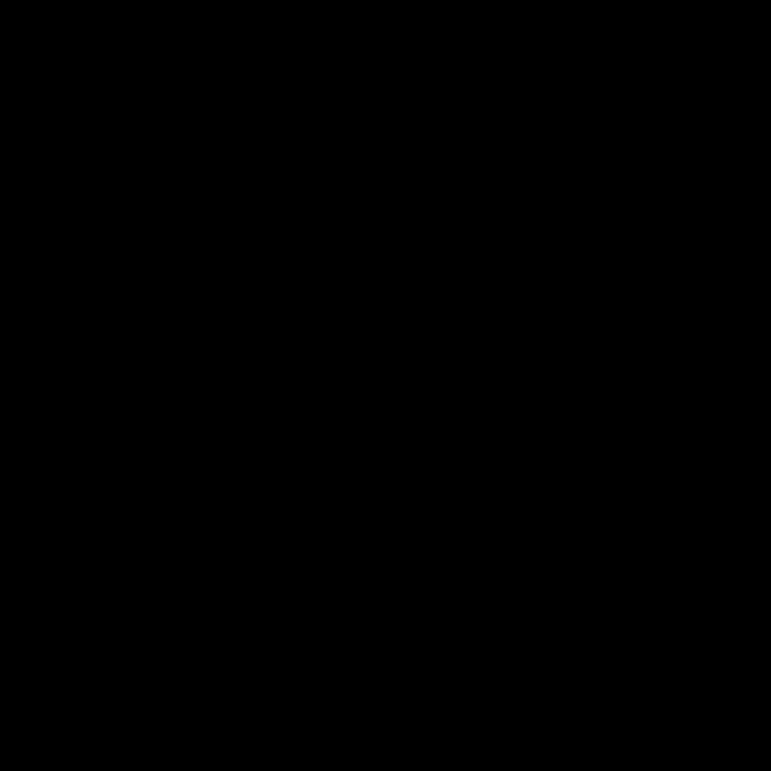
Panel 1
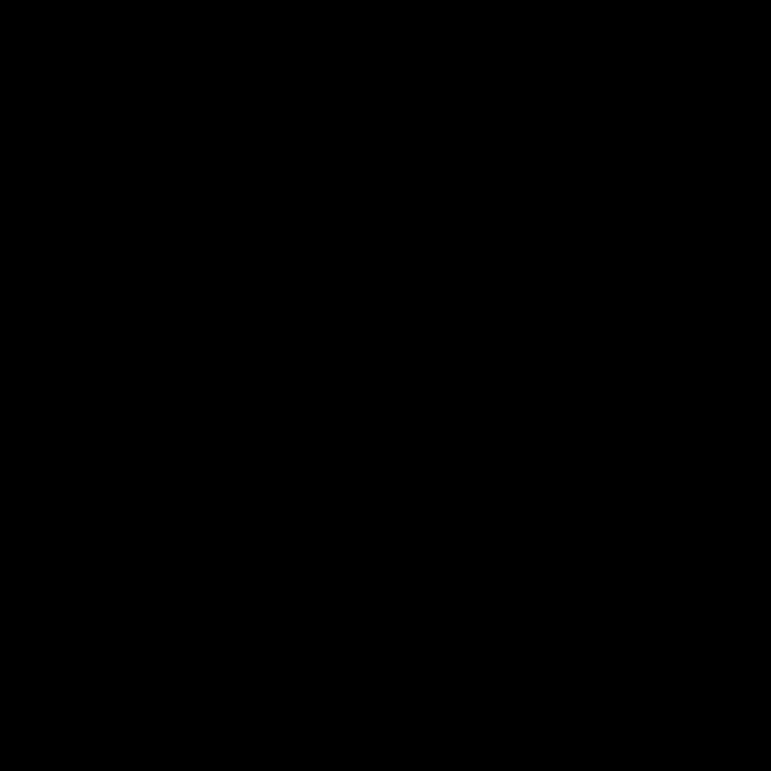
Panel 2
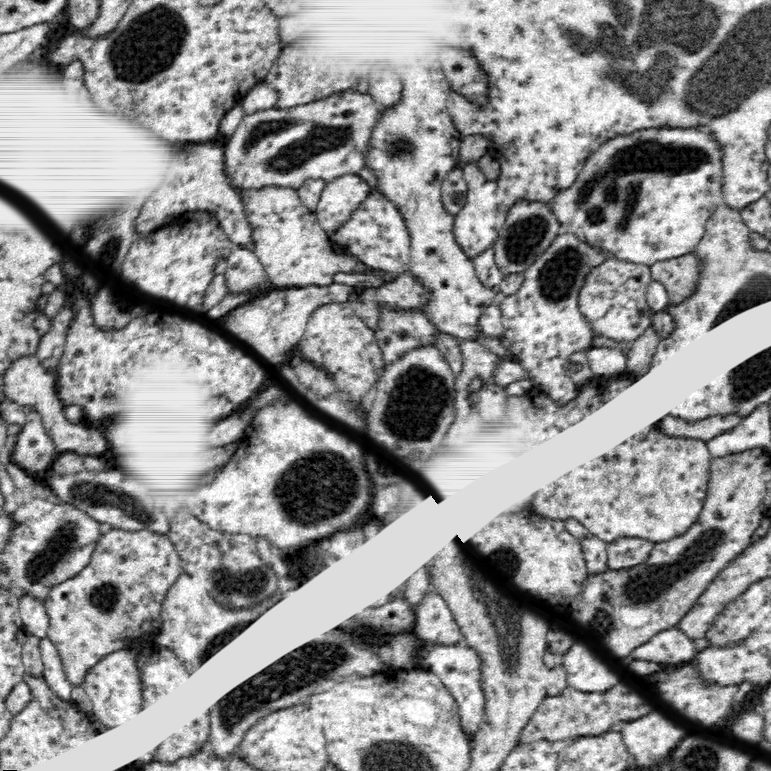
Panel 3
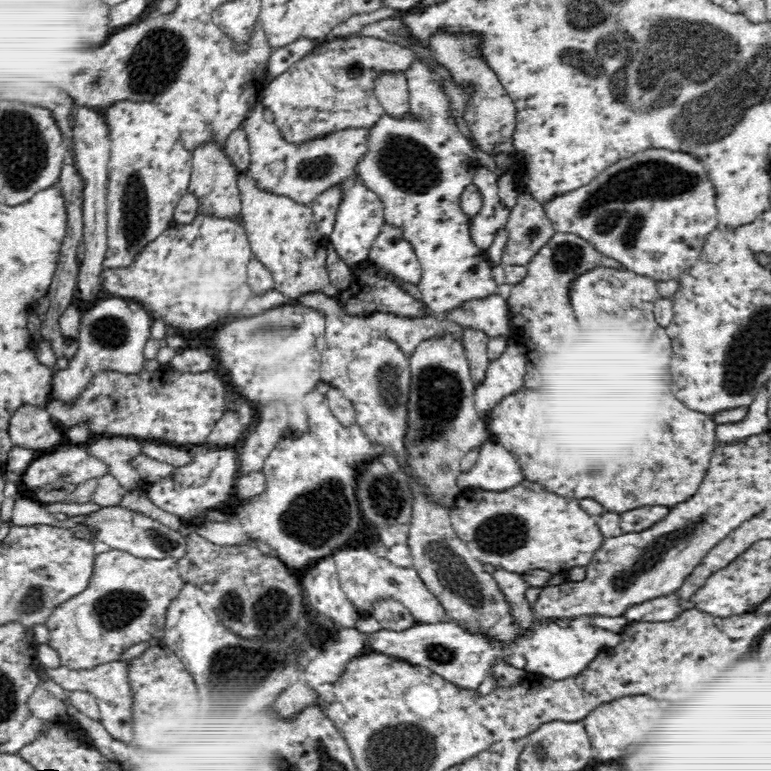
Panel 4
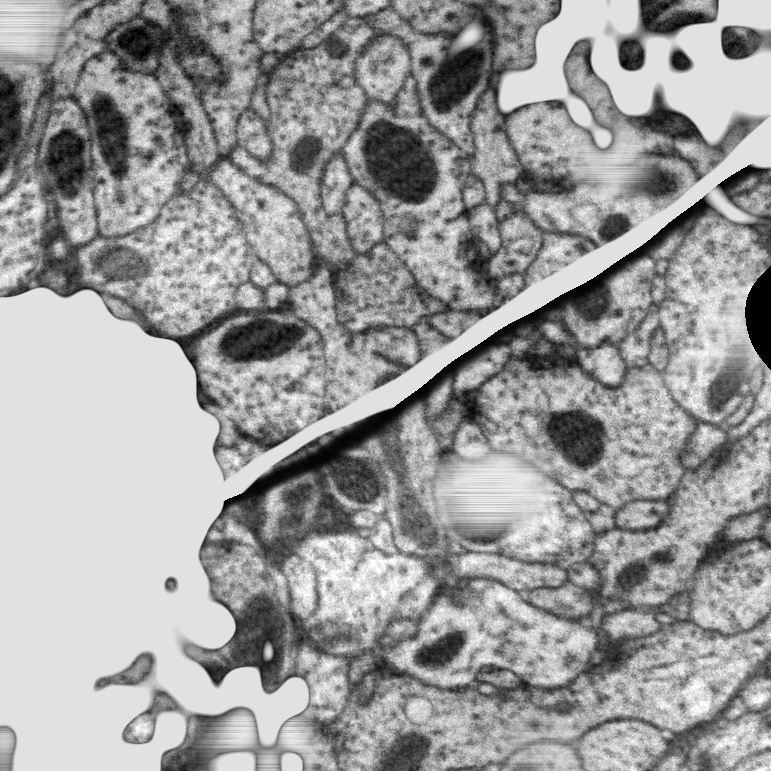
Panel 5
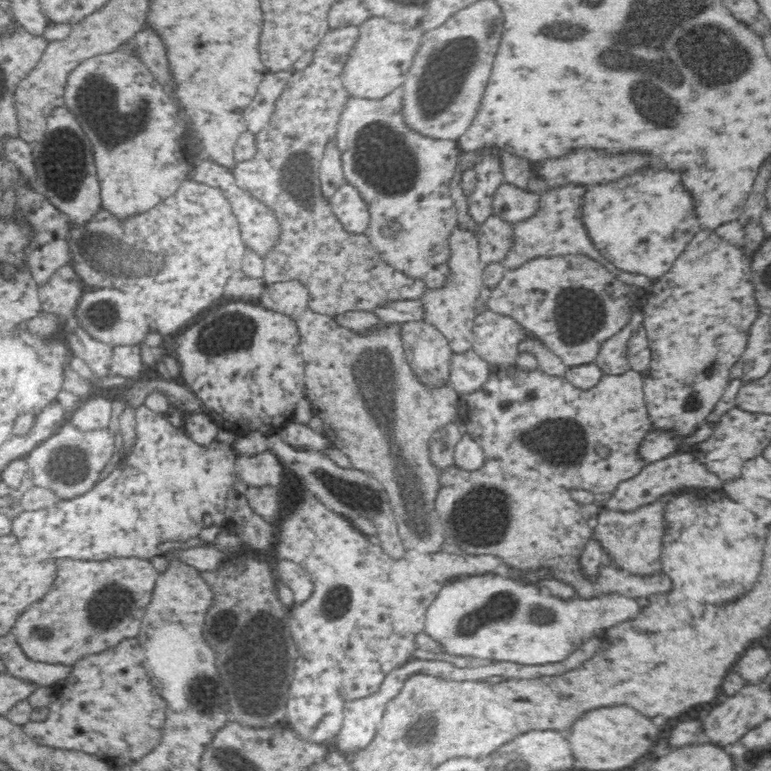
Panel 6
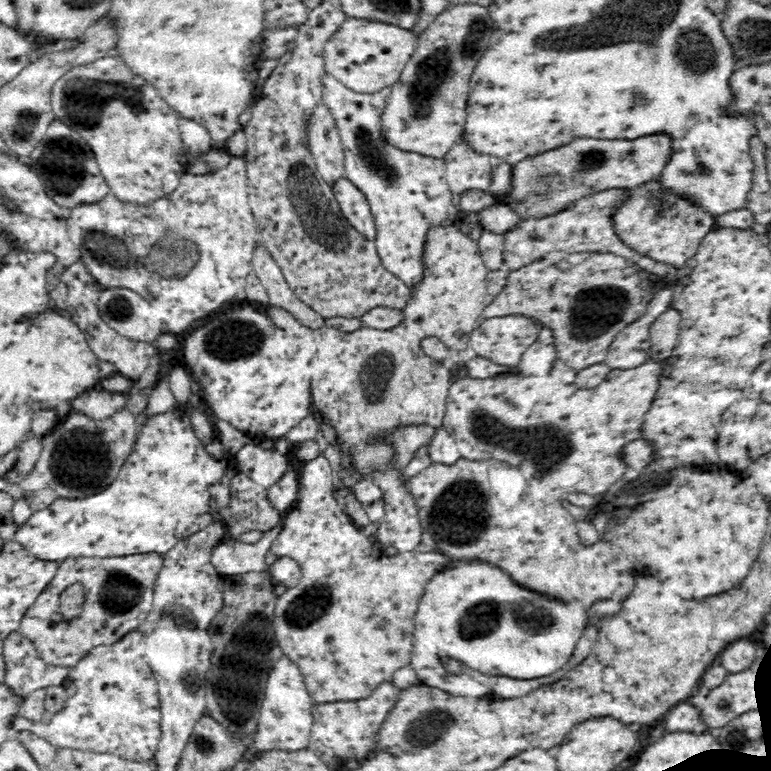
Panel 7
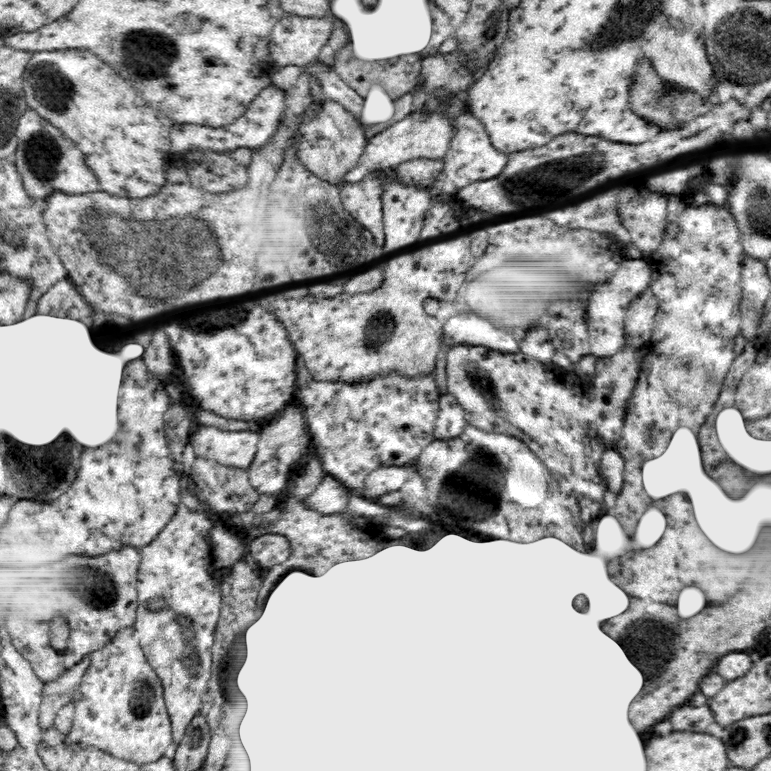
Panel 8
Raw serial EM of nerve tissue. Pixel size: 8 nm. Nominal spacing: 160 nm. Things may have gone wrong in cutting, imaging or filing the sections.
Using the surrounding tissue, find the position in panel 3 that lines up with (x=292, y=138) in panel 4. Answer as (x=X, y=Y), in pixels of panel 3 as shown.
(x=276, y=121)

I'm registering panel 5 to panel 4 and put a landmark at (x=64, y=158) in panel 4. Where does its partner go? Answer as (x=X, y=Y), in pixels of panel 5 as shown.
(x=49, y=141)

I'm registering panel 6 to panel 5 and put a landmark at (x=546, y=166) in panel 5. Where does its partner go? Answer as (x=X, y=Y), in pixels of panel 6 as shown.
(x=543, y=163)

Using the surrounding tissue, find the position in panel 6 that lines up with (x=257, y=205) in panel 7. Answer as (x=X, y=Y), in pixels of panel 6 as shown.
(x=246, y=205)

